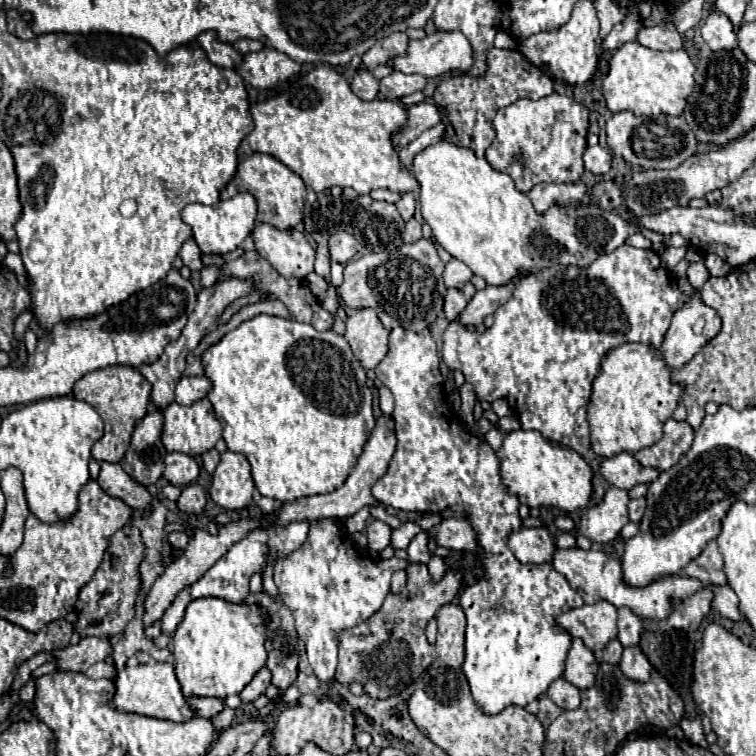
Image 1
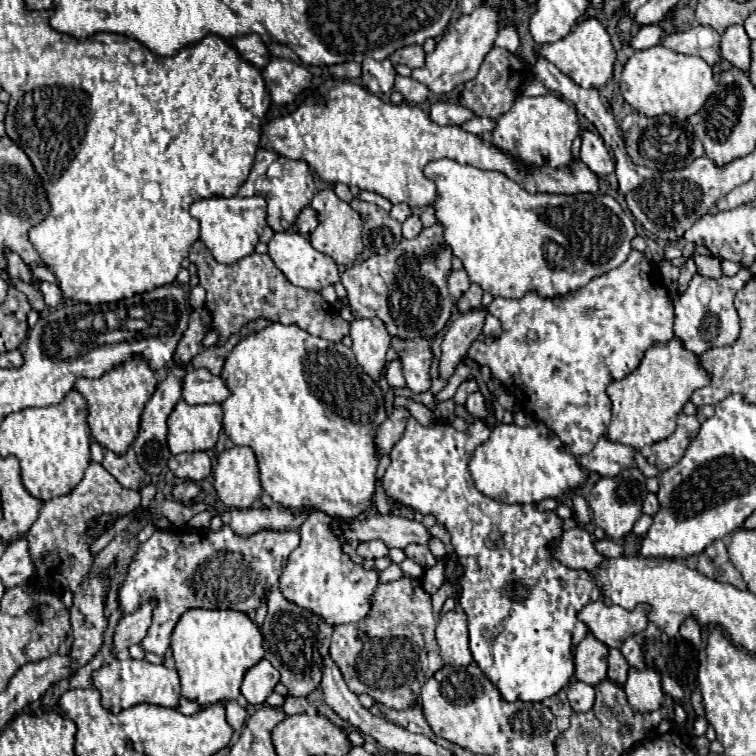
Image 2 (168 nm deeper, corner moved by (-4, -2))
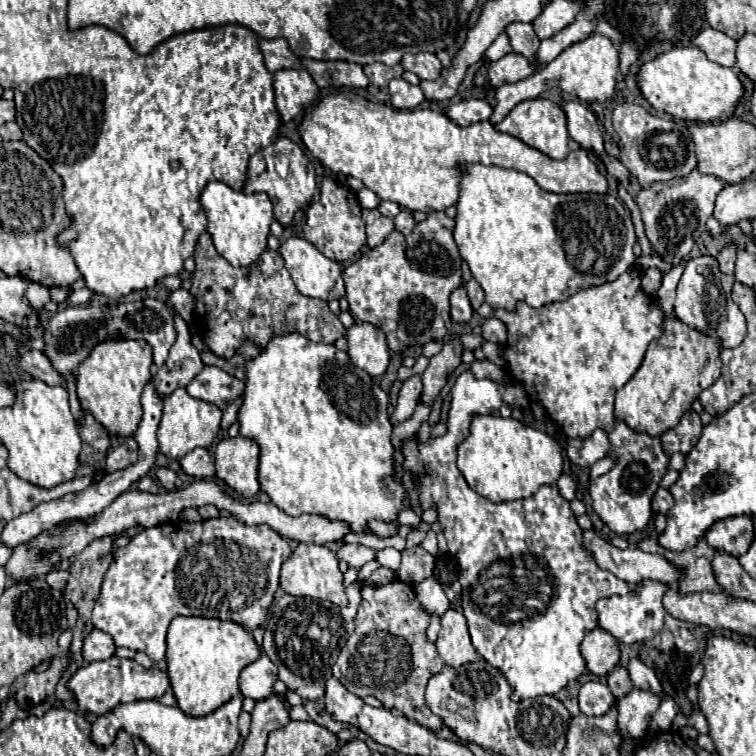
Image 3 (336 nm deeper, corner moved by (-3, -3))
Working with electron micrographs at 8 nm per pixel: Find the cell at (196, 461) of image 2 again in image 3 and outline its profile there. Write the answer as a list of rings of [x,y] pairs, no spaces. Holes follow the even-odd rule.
[[[195,448],[185,458],[181,458],[181,466],[189,476],[195,478],[213,478],[215,476],[215,460],[207,448]]]

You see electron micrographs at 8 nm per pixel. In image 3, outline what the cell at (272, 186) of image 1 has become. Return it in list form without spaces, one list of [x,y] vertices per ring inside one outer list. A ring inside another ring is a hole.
[[[279,138],[277,142],[273,142],[271,146],[263,148],[261,154],[257,154],[257,158],[253,160],[251,168],[249,168],[249,178],[245,182],[243,192],[253,194],[253,192],[267,192],[271,202],[273,202],[273,212],[275,212],[275,220],[279,220],[283,226],[287,226],[295,212],[301,208],[307,208],[315,190],[317,190],[317,182],[315,182],[315,168],[311,164],[311,160],[307,158],[307,154],[303,152],[303,148],[295,142],[291,142],[289,138]],[[271,152],[275,153],[273,155]],[[263,156],[266,162],[263,164]],[[257,160],[257,162],[255,162]]]

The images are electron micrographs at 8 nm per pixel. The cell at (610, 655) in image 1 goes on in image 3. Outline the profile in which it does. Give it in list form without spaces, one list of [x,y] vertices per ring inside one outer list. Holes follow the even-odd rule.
[[[619,666],[619,668],[615,668],[609,676],[607,676],[607,684],[609,684],[609,688],[611,688],[611,692],[613,692],[613,696],[619,700],[619,698],[623,698],[623,696],[627,696],[631,690],[633,690],[633,682],[631,682],[631,678],[629,678],[629,674],[627,674],[627,670],[623,668],[623,666]]]

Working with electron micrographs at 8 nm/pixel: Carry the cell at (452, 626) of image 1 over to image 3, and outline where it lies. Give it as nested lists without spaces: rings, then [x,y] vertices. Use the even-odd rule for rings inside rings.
[[[447,610],[441,618],[441,630],[437,638],[437,652],[451,668],[459,668],[477,660],[477,650],[471,644],[467,620],[457,610]]]

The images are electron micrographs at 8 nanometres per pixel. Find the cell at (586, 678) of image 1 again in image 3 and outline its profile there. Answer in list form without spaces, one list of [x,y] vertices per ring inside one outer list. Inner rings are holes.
[[[595,628],[583,638],[581,652],[587,670],[597,676],[607,676],[619,664],[619,640],[603,628]]]

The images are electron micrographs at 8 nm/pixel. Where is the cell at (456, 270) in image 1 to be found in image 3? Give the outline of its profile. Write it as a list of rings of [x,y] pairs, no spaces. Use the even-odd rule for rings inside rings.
[[[461,286],[451,294],[451,318],[455,322],[469,322],[471,316],[473,316],[473,308],[469,304],[465,288]]]

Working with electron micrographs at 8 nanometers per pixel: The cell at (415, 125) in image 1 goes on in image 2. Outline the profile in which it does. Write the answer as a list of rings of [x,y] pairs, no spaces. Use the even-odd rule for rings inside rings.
[[[438,101],[434,105],[430,105],[430,119],[436,123],[436,125],[462,125],[464,121],[472,119],[472,111],[468,111],[466,107],[462,105],[456,105],[456,103],[444,103],[444,101]]]

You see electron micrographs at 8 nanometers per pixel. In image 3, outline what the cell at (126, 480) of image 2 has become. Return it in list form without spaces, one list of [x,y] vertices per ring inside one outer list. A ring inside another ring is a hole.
[[[133,436],[125,438],[117,448],[111,448],[111,452],[107,454],[105,460],[105,472],[115,472],[115,470],[123,470],[129,464],[133,464],[137,460],[137,442]]]

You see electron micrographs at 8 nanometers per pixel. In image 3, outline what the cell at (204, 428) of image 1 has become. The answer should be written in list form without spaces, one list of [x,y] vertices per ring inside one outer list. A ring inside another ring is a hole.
[[[177,388],[175,392],[163,398],[163,418],[157,430],[159,452],[165,454],[167,458],[181,460],[185,454],[189,454],[197,446],[207,448],[219,432],[219,422],[221,422],[221,410],[217,406],[191,398],[185,388]]]

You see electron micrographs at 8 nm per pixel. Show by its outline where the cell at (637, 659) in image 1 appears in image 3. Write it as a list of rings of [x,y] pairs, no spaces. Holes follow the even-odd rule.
[[[633,688],[623,700],[617,700],[617,732],[625,740],[641,738],[659,708],[659,702],[661,698],[657,694]]]

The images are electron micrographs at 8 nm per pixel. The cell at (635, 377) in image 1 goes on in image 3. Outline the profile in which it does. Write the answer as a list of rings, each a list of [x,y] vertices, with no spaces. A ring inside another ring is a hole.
[[[665,316],[661,326],[663,334],[649,344],[639,370],[615,396],[615,418],[649,436],[659,436],[675,428],[681,416],[691,410],[693,400],[721,376],[719,338],[691,330],[671,316]]]

